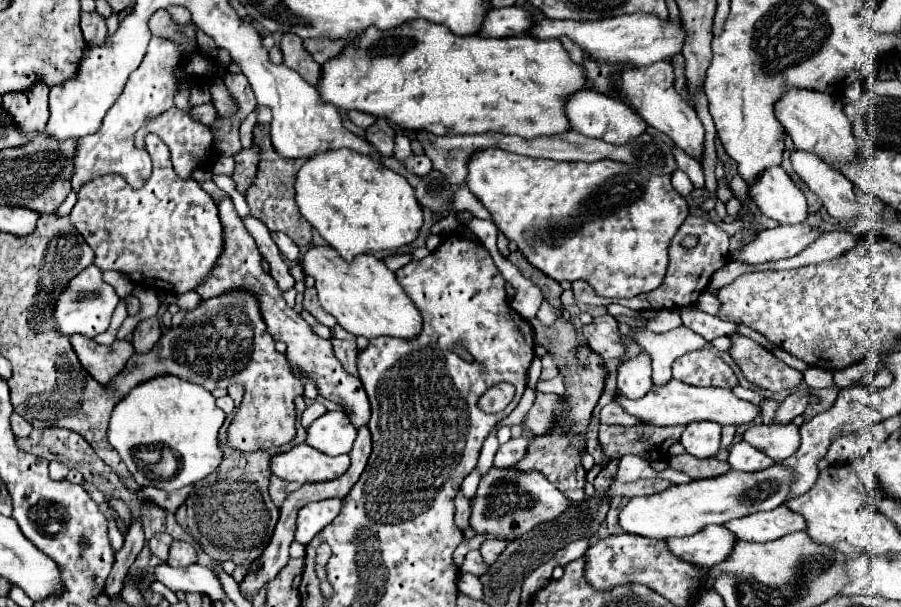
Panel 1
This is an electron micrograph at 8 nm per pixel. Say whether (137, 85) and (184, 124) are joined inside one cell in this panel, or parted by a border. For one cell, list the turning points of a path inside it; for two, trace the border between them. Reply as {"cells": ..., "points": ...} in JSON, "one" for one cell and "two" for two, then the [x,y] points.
{"cells":"two","points":[[143,149],[137,148],[135,136],[140,127],[145,123],[145,120],[149,116],[161,115],[175,107]]}

